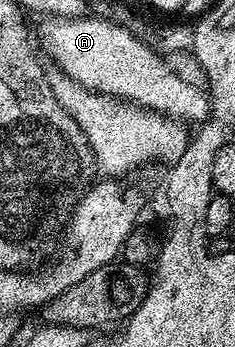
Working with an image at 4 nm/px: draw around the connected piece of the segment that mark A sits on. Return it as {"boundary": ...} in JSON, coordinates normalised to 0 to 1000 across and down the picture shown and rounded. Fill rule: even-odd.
{"boundary":[[[413,46],[234,52],[196,58],[179,75],[170,133],[247,187],[243,199],[336,236],[362,259],[409,271],[464,271],[528,294],[566,294],[702,329],[779,354],[855,357],[894,337],[894,285],[826,248],[804,248],[757,213],[723,213],[677,147],[579,115],[562,92],[511,81],[489,63]]]}

